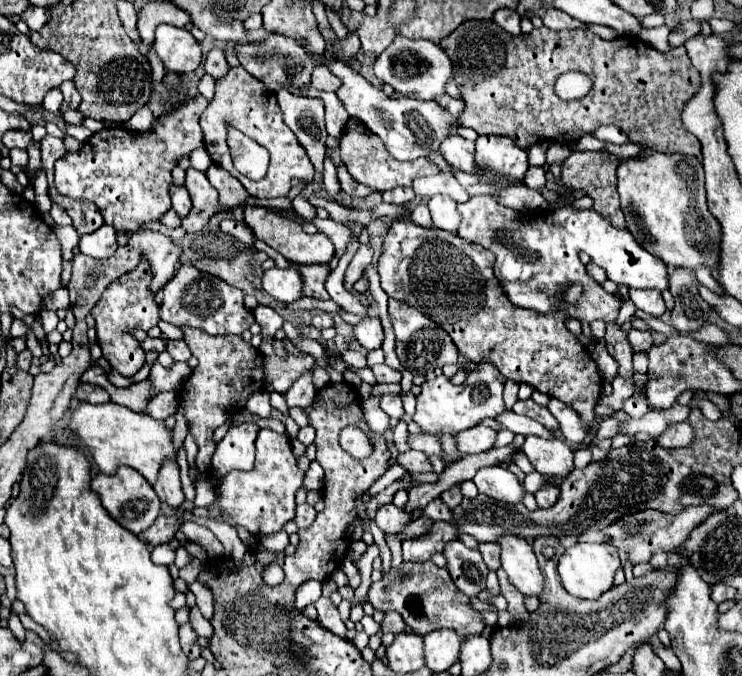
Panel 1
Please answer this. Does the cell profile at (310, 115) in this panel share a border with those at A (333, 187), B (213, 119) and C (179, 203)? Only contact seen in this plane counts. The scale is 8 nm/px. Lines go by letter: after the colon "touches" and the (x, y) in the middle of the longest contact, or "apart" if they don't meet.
A: touches (323, 162)
B: touches (282, 114)
C: apart

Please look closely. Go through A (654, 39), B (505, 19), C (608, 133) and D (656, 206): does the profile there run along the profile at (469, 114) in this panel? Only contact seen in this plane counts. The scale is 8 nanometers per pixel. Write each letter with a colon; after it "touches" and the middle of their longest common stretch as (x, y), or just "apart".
A: touches (653, 46)
B: touches (503, 29)
C: touches (615, 126)
D: touches (673, 153)

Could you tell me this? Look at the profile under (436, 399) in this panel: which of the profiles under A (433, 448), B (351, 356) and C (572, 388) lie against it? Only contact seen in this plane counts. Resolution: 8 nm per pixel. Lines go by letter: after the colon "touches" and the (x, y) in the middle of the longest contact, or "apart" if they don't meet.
A: touches (431, 432)
B: apart
C: touches (495, 368)

